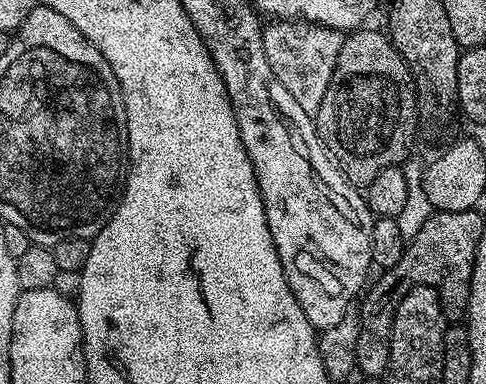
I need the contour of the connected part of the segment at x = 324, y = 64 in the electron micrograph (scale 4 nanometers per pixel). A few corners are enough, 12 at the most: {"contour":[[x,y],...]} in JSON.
{"contour":[[280,19],[266,60],[305,113],[328,92],[344,33]]}

